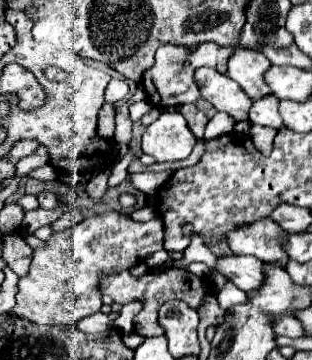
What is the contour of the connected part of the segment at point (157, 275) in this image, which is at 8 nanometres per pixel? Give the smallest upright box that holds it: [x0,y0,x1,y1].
[101,266,215,336]

